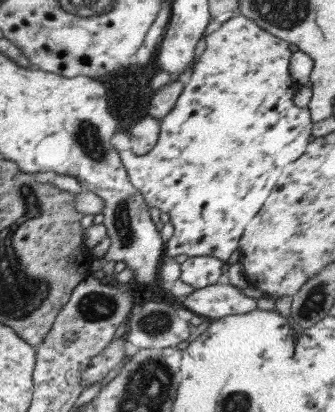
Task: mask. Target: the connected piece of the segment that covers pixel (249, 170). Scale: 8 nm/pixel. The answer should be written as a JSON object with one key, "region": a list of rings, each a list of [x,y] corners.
{"region":[[[247,16],[232,17],[222,23],[219,31],[205,37],[205,51],[199,55],[197,63],[194,63],[191,73],[186,77],[182,92],[177,103],[169,115],[160,121],[160,134],[154,148],[145,155],[135,156],[131,151],[120,152],[120,158],[127,170],[131,183],[141,192],[145,203],[149,207],[157,207],[165,213],[169,213],[170,222],[173,224],[174,233],[164,245],[164,255],[172,259],[175,256],[187,255],[188,257],[213,256],[226,262],[229,256],[238,249],[238,243],[243,235],[245,226],[255,217],[255,214],[264,205],[265,200],[276,186],[281,172],[285,166],[299,159],[309,145],[309,137],[312,135],[314,123],[309,115],[307,107],[297,107],[294,103],[294,95],[297,91],[297,81],[292,78],[289,71],[292,52],[290,44],[285,40],[269,34],[261,29]]]}

